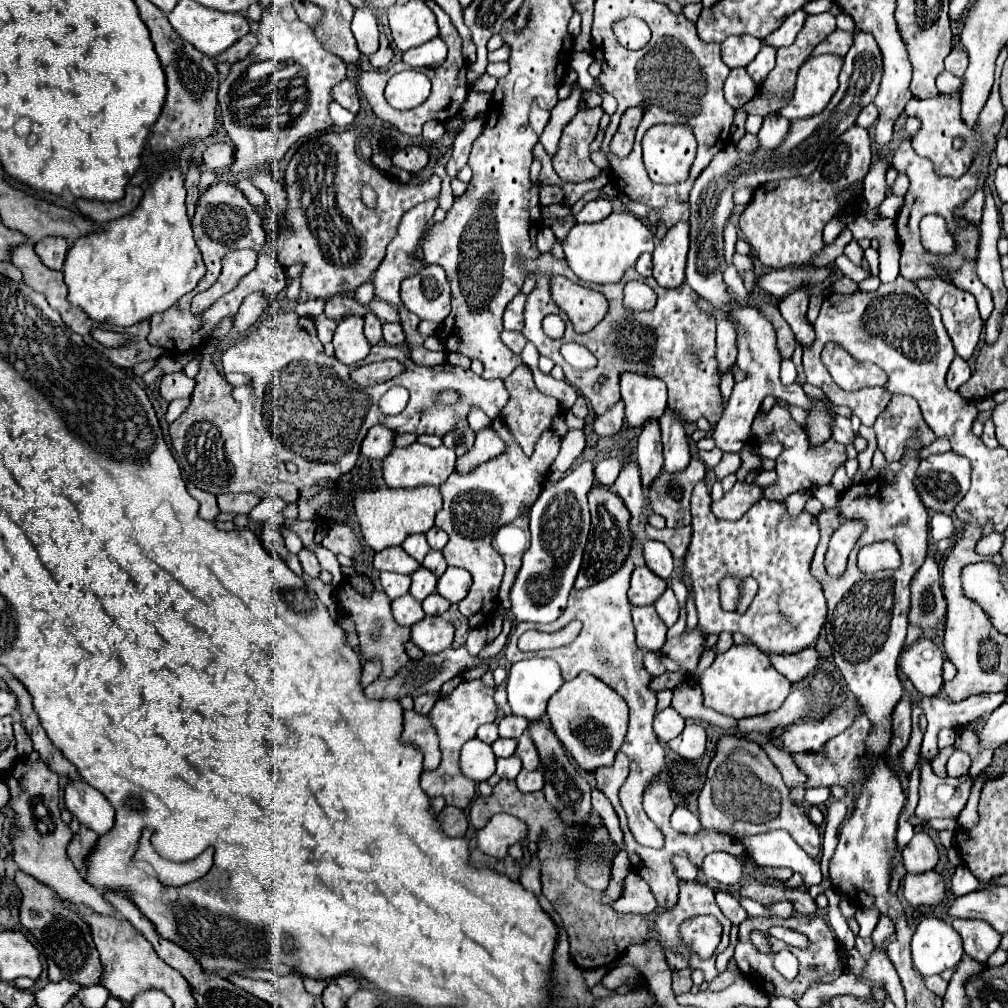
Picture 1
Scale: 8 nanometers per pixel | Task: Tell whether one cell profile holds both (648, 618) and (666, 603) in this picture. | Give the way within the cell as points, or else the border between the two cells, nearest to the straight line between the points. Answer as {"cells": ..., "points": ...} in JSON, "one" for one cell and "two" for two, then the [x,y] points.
{"cells":"two","points":[[654,604],[660,619],[669,628]]}

